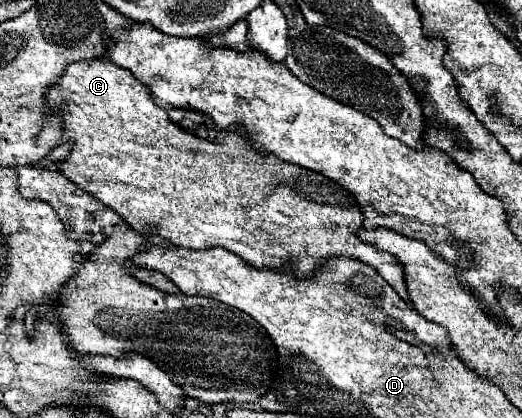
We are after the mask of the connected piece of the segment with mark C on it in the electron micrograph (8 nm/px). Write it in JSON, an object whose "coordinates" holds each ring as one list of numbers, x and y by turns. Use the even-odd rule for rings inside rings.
{"coordinates":[[108,58,68,64,58,84,48,88,46,104,58,108,64,132,62,140,72,142,66,160,56,164,58,170,70,182,116,210,134,230,158,234,174,246,192,250,222,246,258,270,286,268,298,278,312,278,326,260,348,256,374,268,402,300,412,304,402,264,390,252,382,252,374,244,360,240,358,232,364,228,362,208,334,180,276,156,256,152,248,134,242,132,230,132,224,142,216,144,182,130,182,126,172,124,164,108,154,104,150,90,142,82]]}

